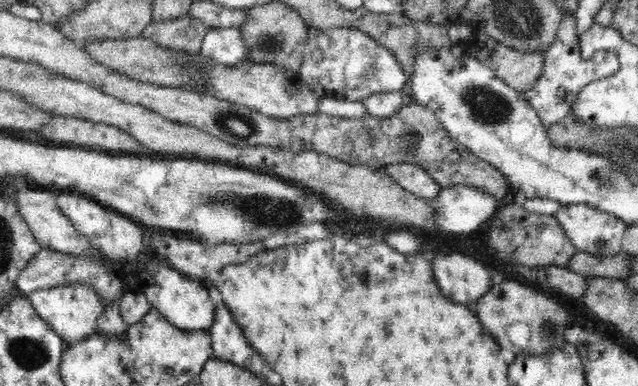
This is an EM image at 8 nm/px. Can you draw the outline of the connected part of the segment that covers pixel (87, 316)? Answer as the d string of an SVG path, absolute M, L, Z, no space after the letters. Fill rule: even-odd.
M80 282L42 288L31 291L26 296L32 302L40 318L51 326L51 329L63 339L65 345L78 343L96 333L98 319L106 311L106 304L100 301L98 292L90 284Z

